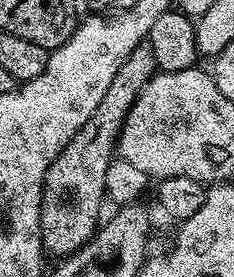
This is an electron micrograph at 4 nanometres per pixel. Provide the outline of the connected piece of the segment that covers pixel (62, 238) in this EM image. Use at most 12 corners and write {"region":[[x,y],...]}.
{"region":[[143,42],[44,174],[42,247],[93,238],[122,122],[156,75]]}

